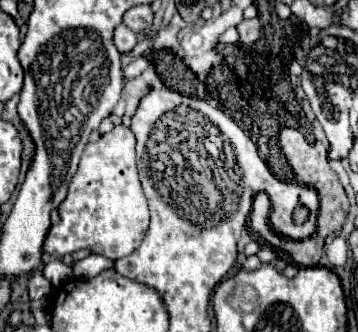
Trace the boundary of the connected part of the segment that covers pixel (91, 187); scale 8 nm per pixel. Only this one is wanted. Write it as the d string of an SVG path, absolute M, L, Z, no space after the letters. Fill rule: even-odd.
M116 125L96 143L88 143L76 177L68 189L64 205L60 205L60 223L52 225L44 241L44 251L56 257L90 249L112 261L130 255L148 229L148 203L136 171L136 137L124 125Z

